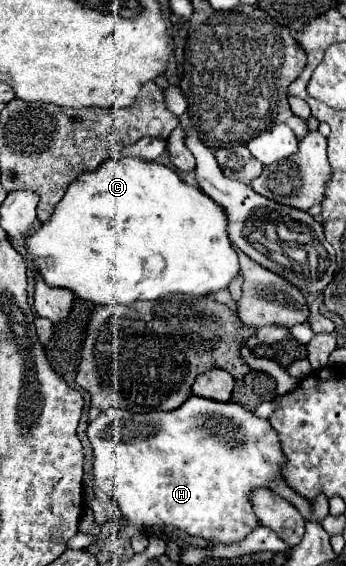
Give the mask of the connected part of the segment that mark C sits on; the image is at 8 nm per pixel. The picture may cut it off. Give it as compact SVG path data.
M108 157L98 169L80 173L80 177L76 181L72 181L72 185L68 185L66 195L56 205L52 217L26 237L26 249L28 249L30 257L34 259L34 269L42 275L42 279L46 281L48 287L72 289L76 297L90 301L94 305L132 305L136 301L158 299L160 295L166 295L166 293L198 297L198 295L210 295L222 287L228 287L230 281L240 273L240 269L238 269L238 255L232 249L226 229L228 229L228 223L224 217L224 209L220 209L220 205L216 205L216 201L212 201L206 193L184 183L170 167L160 165L156 161L146 161L140 157L120 157L120 159Z

